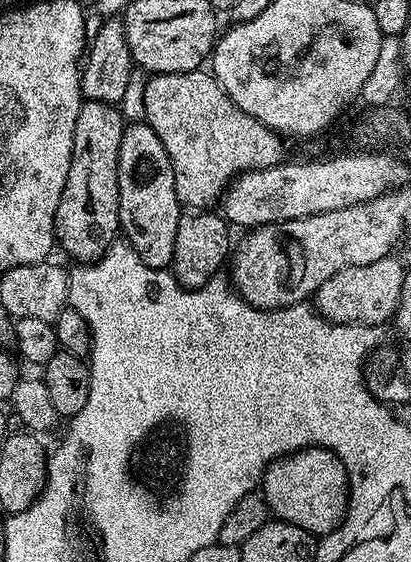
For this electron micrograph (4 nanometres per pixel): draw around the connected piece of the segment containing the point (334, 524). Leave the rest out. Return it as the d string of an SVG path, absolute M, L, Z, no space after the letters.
M306 446L304 450L296 450L284 458L278 458L264 470L261 495L278 521L293 524L308 536L332 534L347 515L349 475L334 450Z

